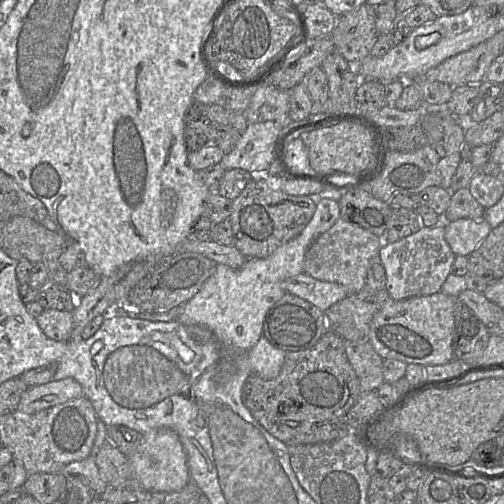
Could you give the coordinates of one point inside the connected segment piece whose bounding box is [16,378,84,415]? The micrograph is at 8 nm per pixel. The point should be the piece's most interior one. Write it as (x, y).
(36, 398)

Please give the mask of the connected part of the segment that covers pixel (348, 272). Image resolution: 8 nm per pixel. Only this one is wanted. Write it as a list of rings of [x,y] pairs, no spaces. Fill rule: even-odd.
[[[339,218],[309,246],[304,258],[304,272],[317,280],[343,285],[348,288],[349,294],[357,293],[365,287],[369,263],[378,256],[382,245],[382,238]]]

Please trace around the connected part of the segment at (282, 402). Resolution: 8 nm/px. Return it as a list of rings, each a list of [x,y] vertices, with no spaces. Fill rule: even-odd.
[[[326,331],[312,347],[286,352],[279,374],[273,379],[250,375],[242,387],[242,402],[253,418],[272,436],[287,446],[315,444],[338,439],[351,432],[347,413],[361,393],[358,377],[345,353],[345,340]]]

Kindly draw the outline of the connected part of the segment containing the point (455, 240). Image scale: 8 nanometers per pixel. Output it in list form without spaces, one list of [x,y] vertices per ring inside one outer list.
[[[458,219],[440,224],[444,224],[445,240],[455,256],[468,257],[492,230],[485,219]]]

